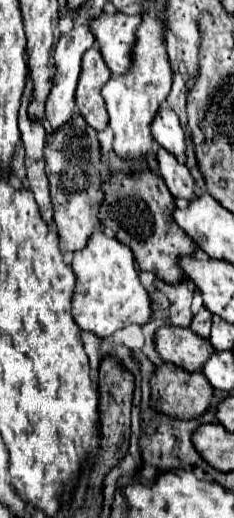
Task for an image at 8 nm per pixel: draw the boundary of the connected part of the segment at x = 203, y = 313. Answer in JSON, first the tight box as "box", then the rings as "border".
{"box":[190,306,212,338],"border":[[[202,306],[202,308],[200,308],[200,312],[194,316],[194,320],[192,320],[190,328],[192,328],[196,334],[200,334],[200,336],[208,338],[208,336],[210,336],[210,322],[212,322],[212,312],[210,312],[210,310],[206,310],[206,308]]]}

